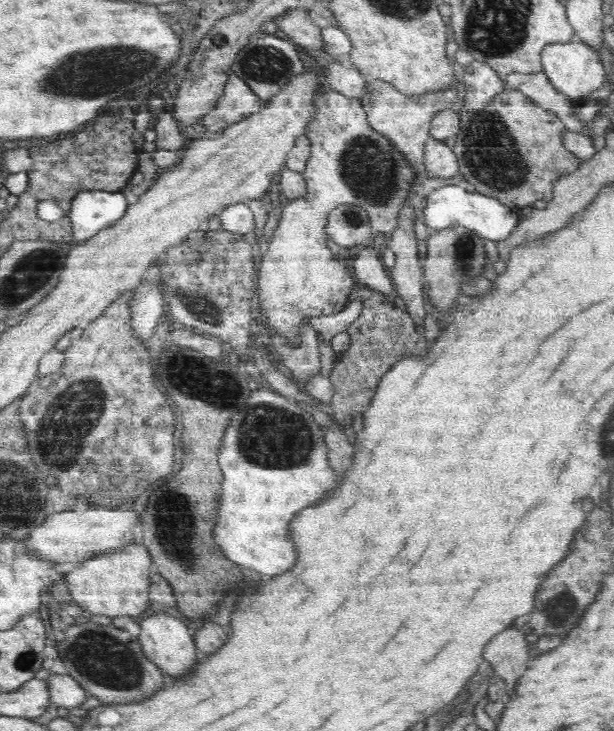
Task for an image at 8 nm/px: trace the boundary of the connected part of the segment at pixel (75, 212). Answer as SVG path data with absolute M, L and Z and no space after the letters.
M83 190L71 200L70 218L73 243L94 238L100 230L120 221L129 208L125 194L120 191Z

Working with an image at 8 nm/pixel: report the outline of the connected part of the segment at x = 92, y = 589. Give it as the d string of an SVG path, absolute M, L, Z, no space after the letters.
M124 546L122 549L110 550L110 553L98 554L72 567L66 574L67 589L73 601L85 610L104 616L138 616L148 604L148 588L152 581L148 577L148 568L152 564L145 546Z

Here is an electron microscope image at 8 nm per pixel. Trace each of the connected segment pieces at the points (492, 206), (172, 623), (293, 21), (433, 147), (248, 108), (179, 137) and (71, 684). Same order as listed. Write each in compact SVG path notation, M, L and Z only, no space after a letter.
M444 185L430 193L426 202L425 219L426 225L434 232L451 227L464 227L482 239L495 242L508 238L520 222L517 210L511 210L490 196L462 190L458 185Z
M154 613L144 618L140 625L138 640L147 660L167 678L184 678L192 674L192 666L198 664L196 645L190 631L180 619L168 613Z
M291 9L286 15L272 18L276 28L284 31L301 48L326 51L321 28L311 22L306 9Z
M433 137L425 142L424 165L427 172L436 178L452 178L460 168L451 144Z
M230 73L223 95L213 109L202 116L201 128L219 133L259 111L263 106L264 102L250 89L248 83L234 73Z
M160 113L150 128L156 131L156 148L162 150L183 151L191 139L190 132L180 129L171 113Z
M54 673L46 679L49 684L50 701L56 707L70 710L80 707L89 698L88 692L70 675Z

